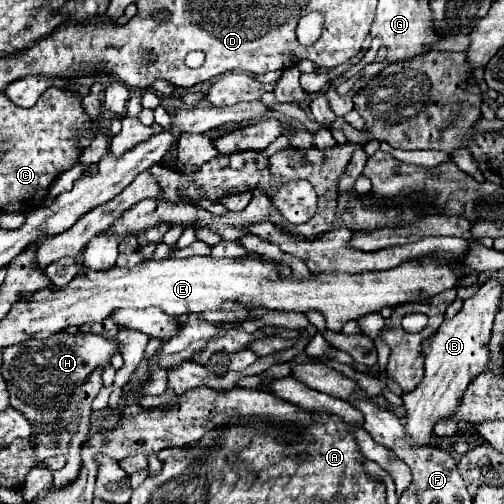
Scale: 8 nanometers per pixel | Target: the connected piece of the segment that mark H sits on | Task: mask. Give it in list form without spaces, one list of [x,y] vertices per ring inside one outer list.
[[[58,331],[46,341],[28,339],[4,349],[4,381],[10,391],[10,405],[28,415],[34,411],[34,423],[50,425],[58,419],[76,387],[80,387],[92,371],[110,365],[110,359],[120,353],[120,341],[96,333],[66,333]]]

